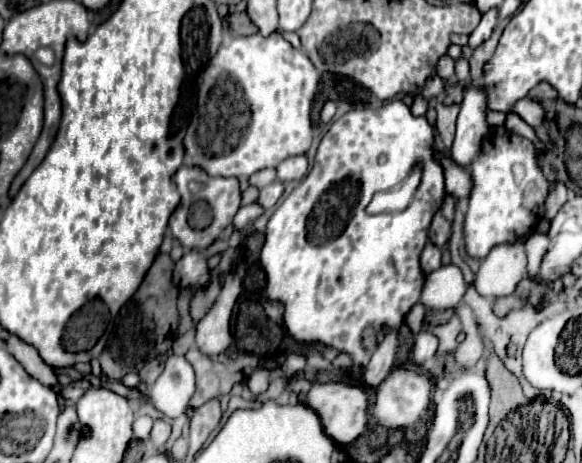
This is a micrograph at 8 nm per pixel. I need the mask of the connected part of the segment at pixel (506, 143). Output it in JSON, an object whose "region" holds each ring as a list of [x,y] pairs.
{"region":[[[503,127],[493,129],[483,141],[481,153],[471,163],[471,175],[475,185],[465,215],[465,245],[471,257],[485,259],[493,247],[515,243],[517,237],[524,237],[535,227],[543,215],[549,181],[537,163],[535,145]]]}

